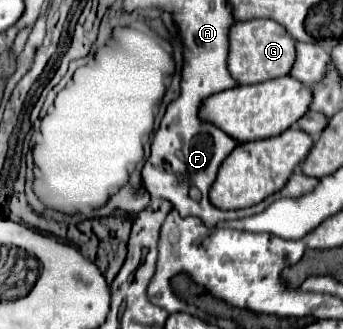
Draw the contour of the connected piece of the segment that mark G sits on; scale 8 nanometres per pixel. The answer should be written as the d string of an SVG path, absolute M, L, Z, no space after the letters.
M252 19L238 21L230 31L230 55L228 69L238 83L264 83L270 79L278 79L290 73L292 63L296 59L296 41L280 23L272 19Z

